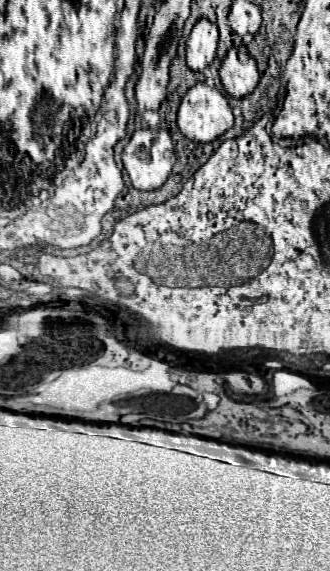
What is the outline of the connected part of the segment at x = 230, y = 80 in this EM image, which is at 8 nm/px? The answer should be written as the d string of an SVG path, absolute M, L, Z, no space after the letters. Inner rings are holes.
M231 48L219 68L219 78L225 92L233 98L249 96L259 84L259 70L255 58L247 48Z

